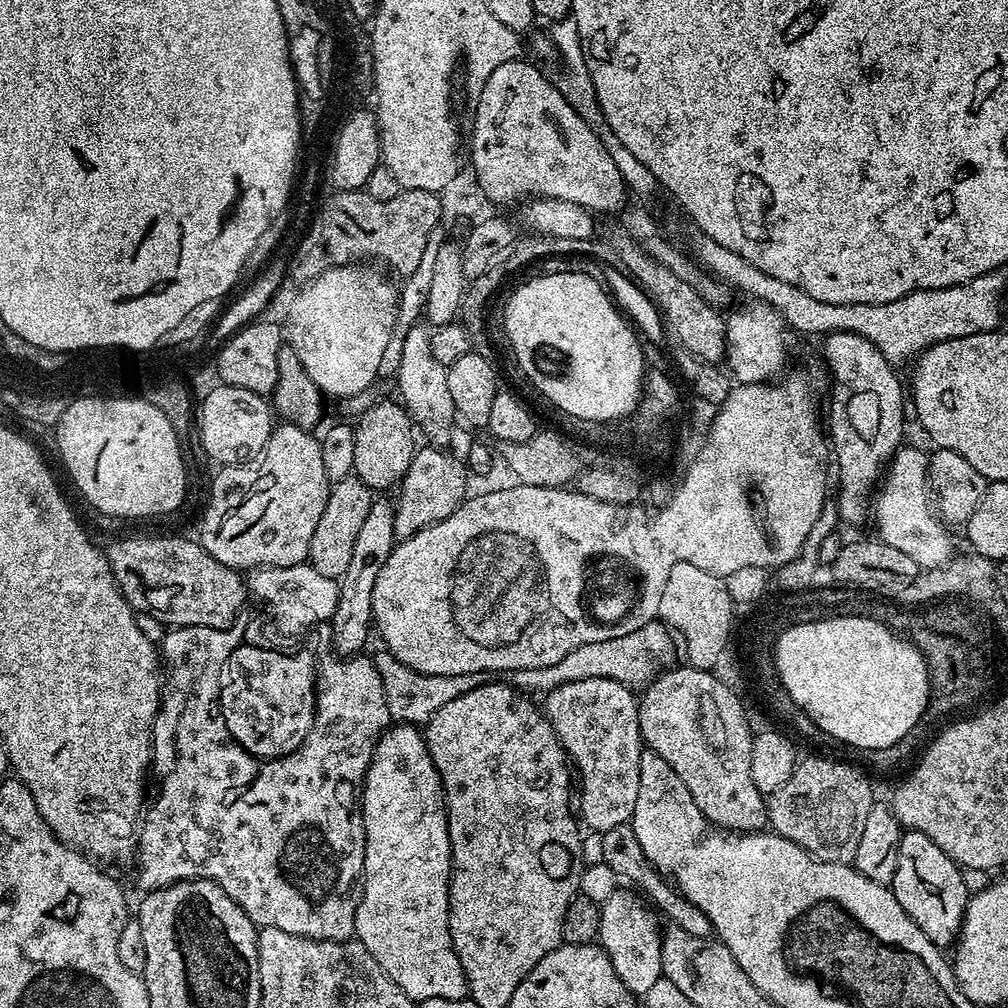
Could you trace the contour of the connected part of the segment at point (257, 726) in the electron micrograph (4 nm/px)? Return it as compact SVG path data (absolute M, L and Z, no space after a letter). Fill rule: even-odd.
M241 642L220 676L220 713L232 740L251 756L279 758L302 746L315 722L317 657L311 651L262 649Z

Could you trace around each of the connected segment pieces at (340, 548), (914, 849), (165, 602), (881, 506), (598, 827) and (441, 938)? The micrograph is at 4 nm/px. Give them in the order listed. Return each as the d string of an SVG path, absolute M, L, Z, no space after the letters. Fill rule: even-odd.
M355 474L331 485L326 510L322 510L322 518L318 518L318 527L314 529L308 551L307 563L318 574L332 580L346 574L346 566L350 566L350 558L354 554L354 541L358 539L358 530L362 530L362 522L366 522L366 514L370 514L373 499L373 489L367 488Z
M905 831L900 838L898 846L898 866L894 870L894 878L891 882L892 893L894 898L910 914L910 918L934 942L936 947L944 950L955 945L959 935L960 926L964 923L964 912L968 909L970 891L968 884L964 881L965 873L956 865L952 859L926 834Z
M132 536L129 540L116 540L106 548L108 565L133 612L152 614L165 626L228 629L239 619L238 614L248 599L245 579L235 569L226 567L205 552L203 544L192 540L184 536Z
M901 446L887 465L886 471L874 493L874 520L879 539L910 554L921 569L941 567L953 559L952 540L948 537L949 529L945 521L930 505L926 489L929 453L920 448ZM945 528L945 529L944 529Z
M586 678L573 684L562 684L548 695L552 697L552 721L556 732L564 732L568 740L572 740L572 728L580 724L584 728L584 736L588 736L588 744L596 744L592 748L592 756L580 756L584 760L584 768L588 772L578 774L584 783L584 801L578 808L584 811L583 823L593 832L604 833L619 824L627 824L632 819L632 804L638 798L638 778L640 777L640 709L637 697L632 697L633 689L627 684L619 684L610 678ZM560 696L600 696L600 700L576 700L576 704L584 704L584 712L568 712L568 716L556 716L556 704L560 704Z
M397 723L389 727L376 742L376 748L372 752L372 760L368 764L368 770L364 773L362 795L358 800L359 815L364 815L362 827L364 830L364 875L362 888L358 896L356 906L356 931L355 939L386 970L386 974L397 986L402 989L413 1001L429 1000L430 998L450 998L451 1000L463 1000L468 996L468 979L462 970L462 962L458 962L458 954L450 942L450 926L448 925L448 883L452 877L452 847L450 846L450 834L448 833L448 809L444 802L444 788L440 785L440 775L430 758L430 750L424 741L423 731L419 727Z

